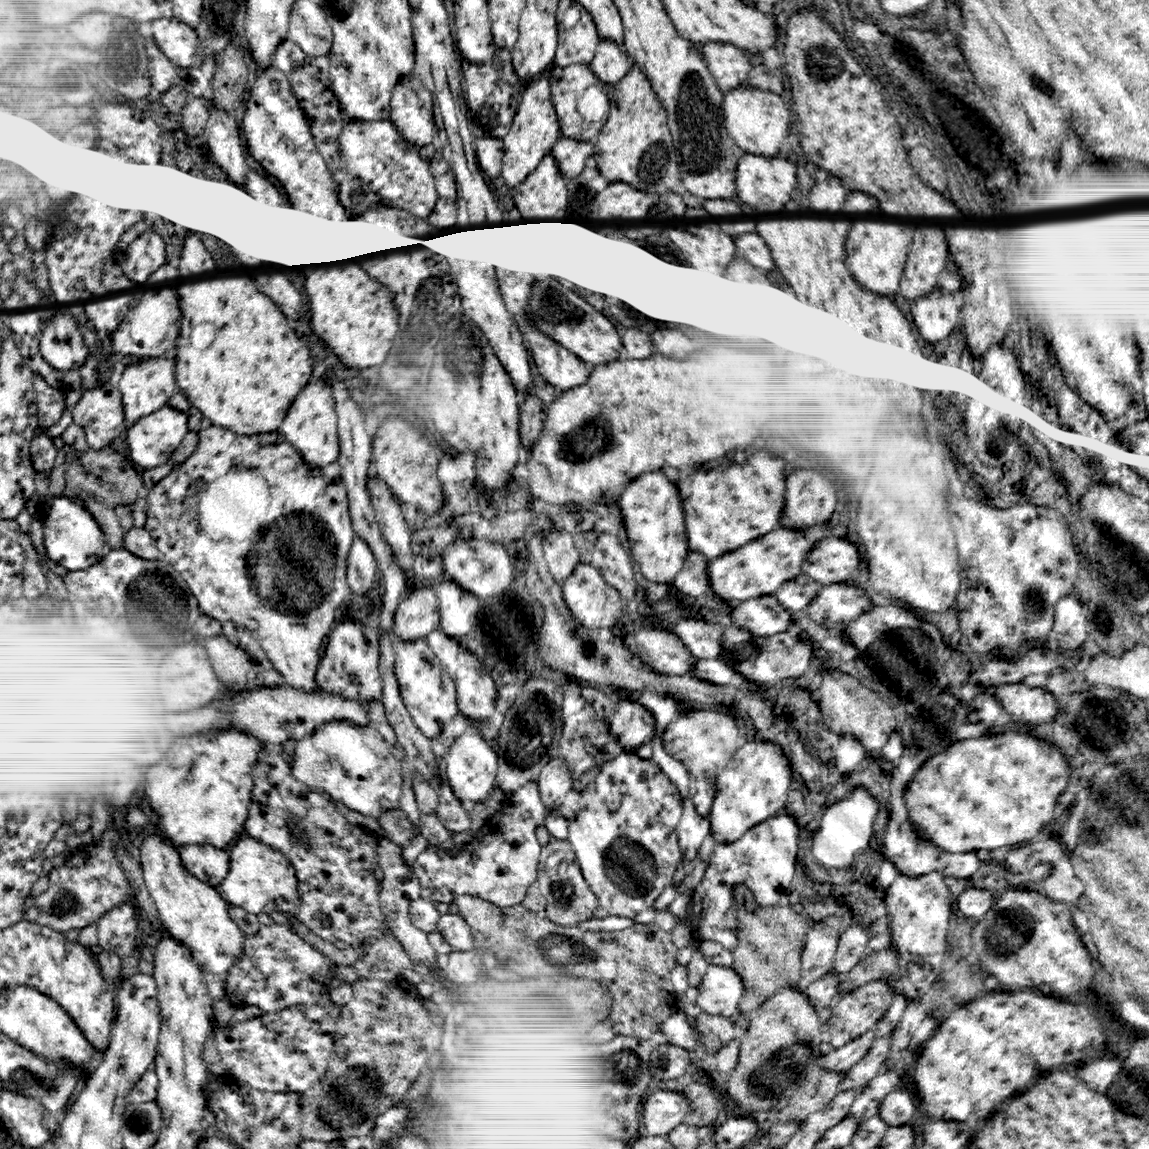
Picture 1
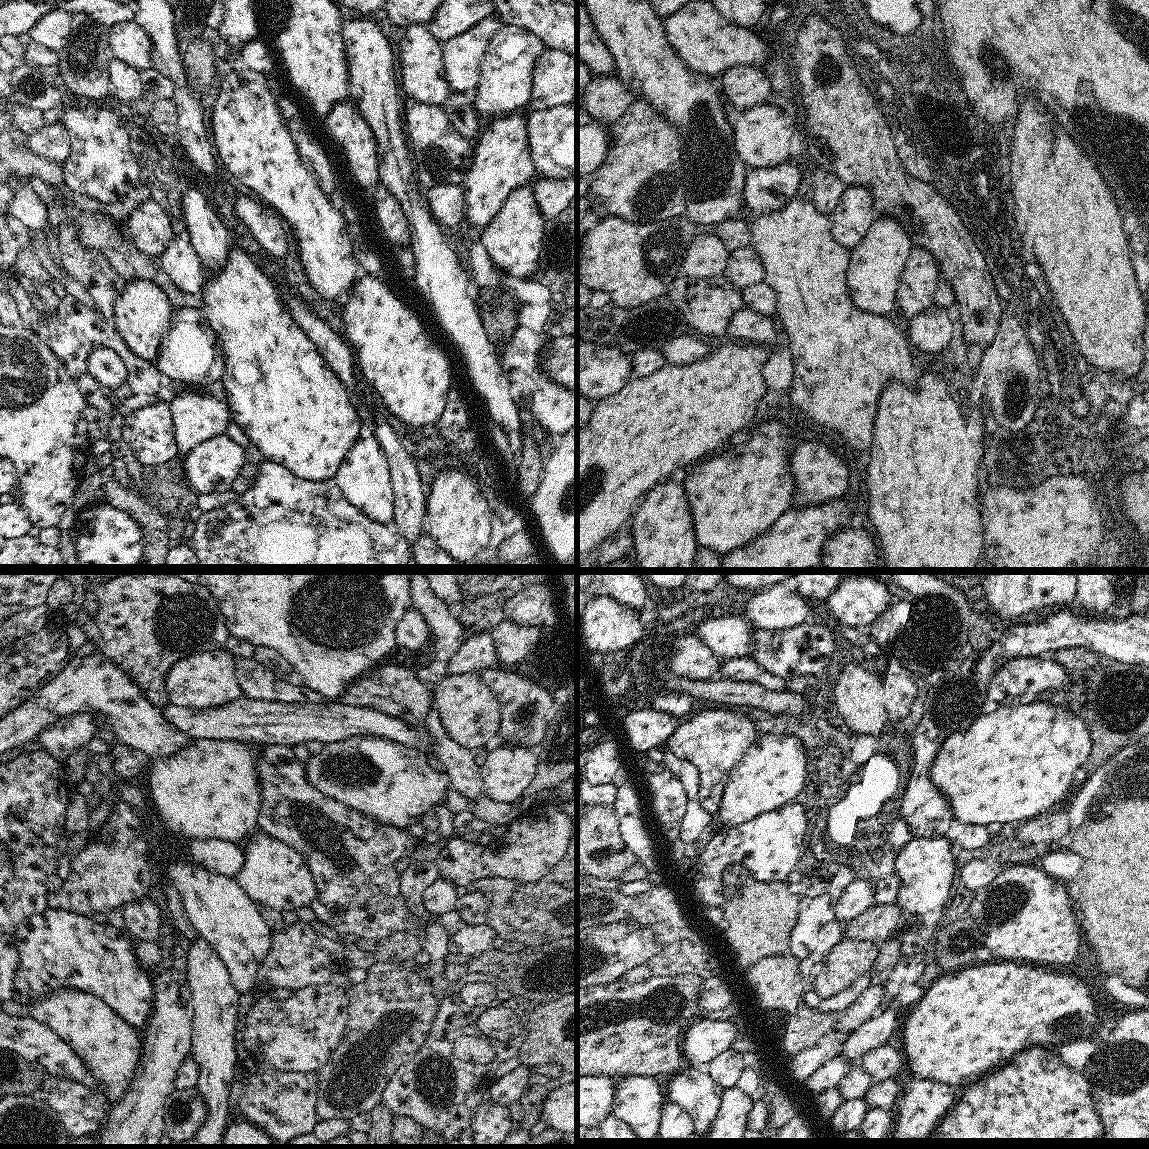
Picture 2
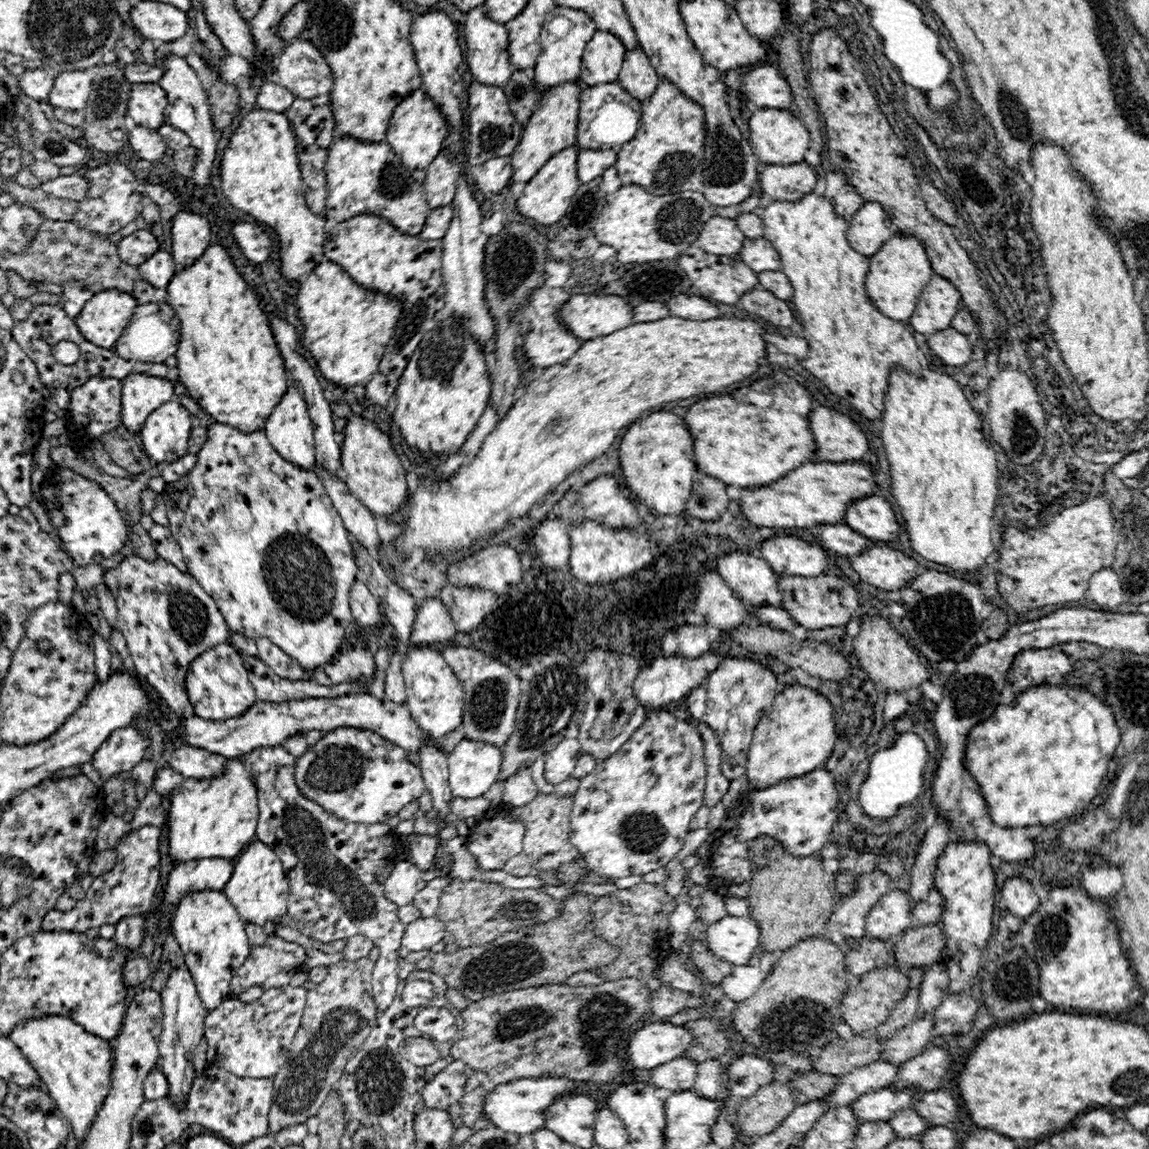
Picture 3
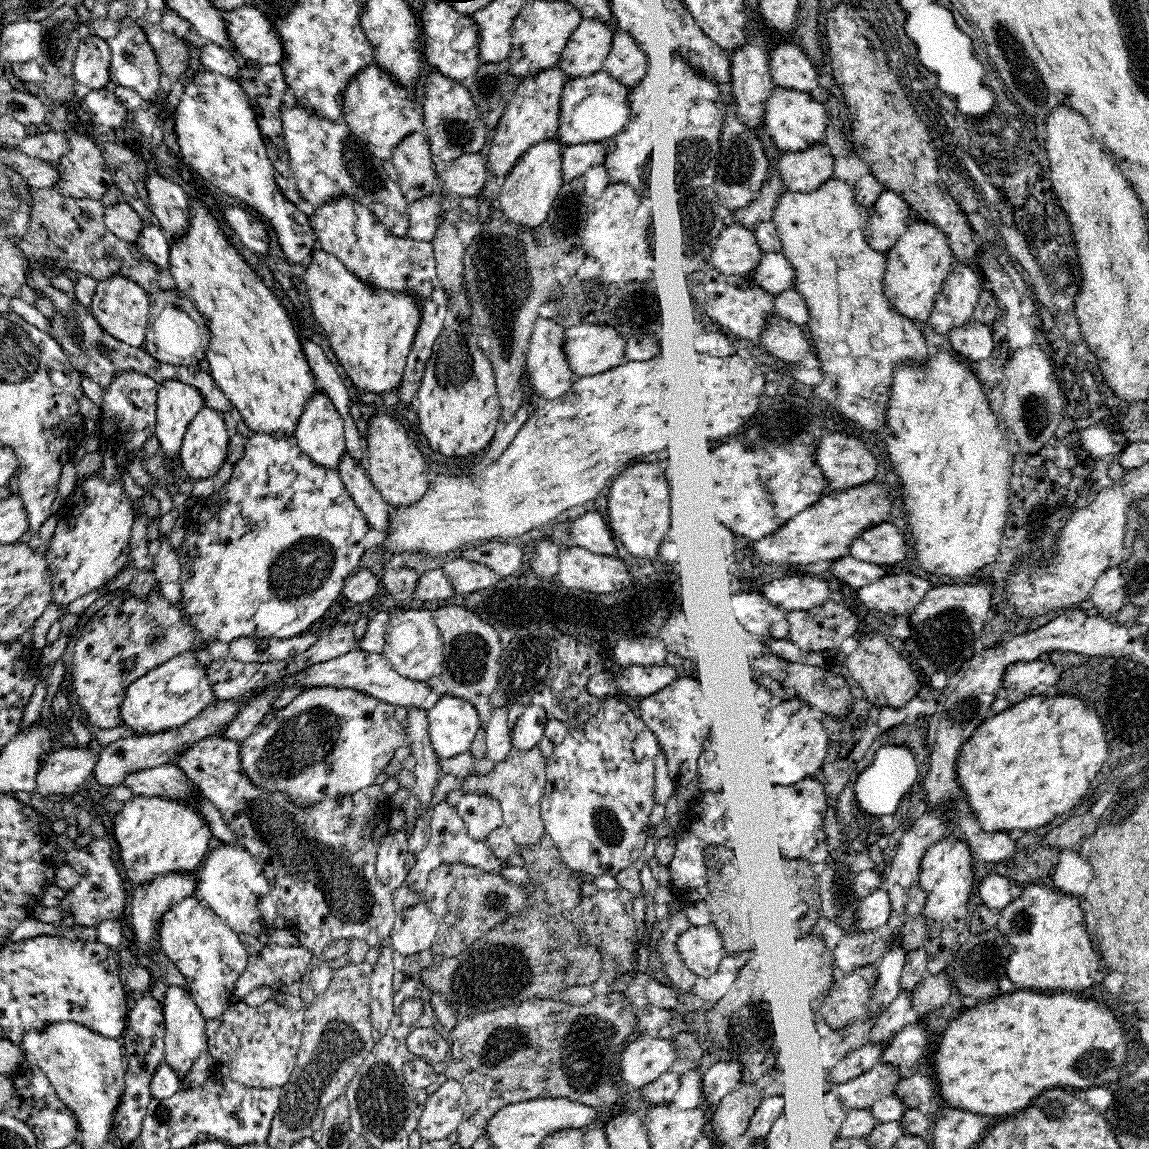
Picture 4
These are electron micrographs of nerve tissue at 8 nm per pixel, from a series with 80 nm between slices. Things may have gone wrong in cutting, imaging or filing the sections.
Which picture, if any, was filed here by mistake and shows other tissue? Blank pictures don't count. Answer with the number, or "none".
none

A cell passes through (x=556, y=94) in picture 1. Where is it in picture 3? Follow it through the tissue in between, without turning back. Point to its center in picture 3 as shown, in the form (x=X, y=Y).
(x=592, y=99)

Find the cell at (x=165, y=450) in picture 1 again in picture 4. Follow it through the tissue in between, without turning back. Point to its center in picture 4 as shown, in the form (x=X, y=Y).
(x=204, y=449)

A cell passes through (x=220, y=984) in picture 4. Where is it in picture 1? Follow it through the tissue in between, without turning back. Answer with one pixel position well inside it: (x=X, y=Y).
(x=194, y=912)

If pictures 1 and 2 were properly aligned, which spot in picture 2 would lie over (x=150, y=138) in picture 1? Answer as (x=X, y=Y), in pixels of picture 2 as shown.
(x=118, y=142)

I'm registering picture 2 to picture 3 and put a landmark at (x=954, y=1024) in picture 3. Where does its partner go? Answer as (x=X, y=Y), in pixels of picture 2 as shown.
(x=910, y=979)

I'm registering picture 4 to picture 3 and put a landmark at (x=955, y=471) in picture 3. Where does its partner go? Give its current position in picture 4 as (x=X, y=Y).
(x=964, y=479)

